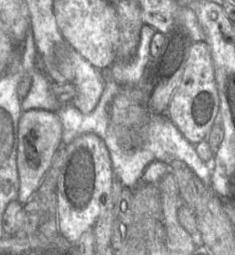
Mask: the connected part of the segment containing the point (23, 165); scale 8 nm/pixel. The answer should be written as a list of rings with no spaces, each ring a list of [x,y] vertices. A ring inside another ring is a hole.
[[[28,110],[19,120],[17,169],[19,176],[18,200],[26,204],[40,187],[50,169],[53,160],[63,145],[63,127],[56,112],[46,110]]]

